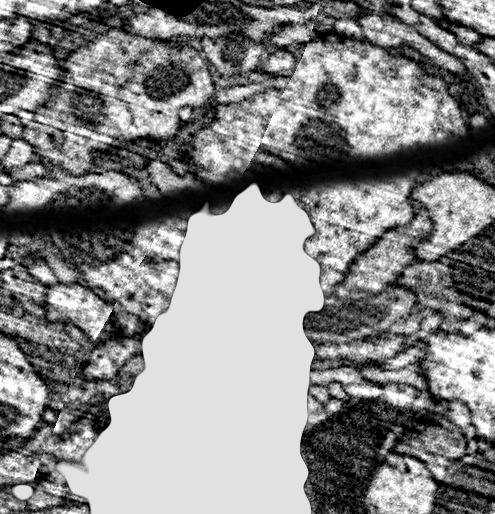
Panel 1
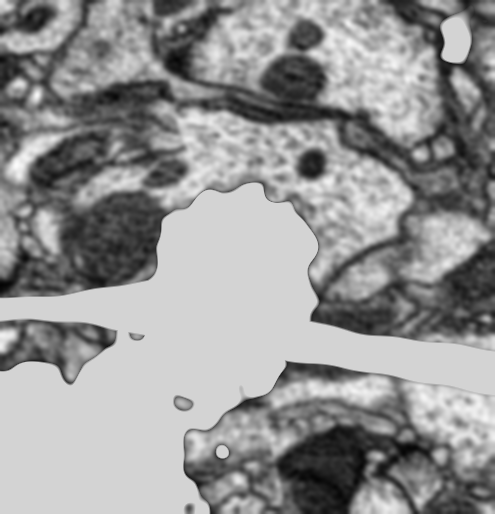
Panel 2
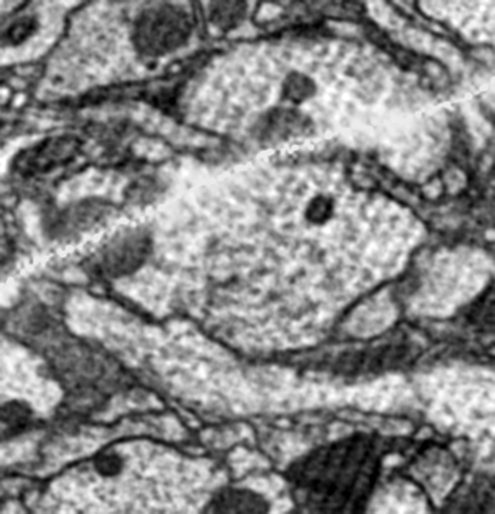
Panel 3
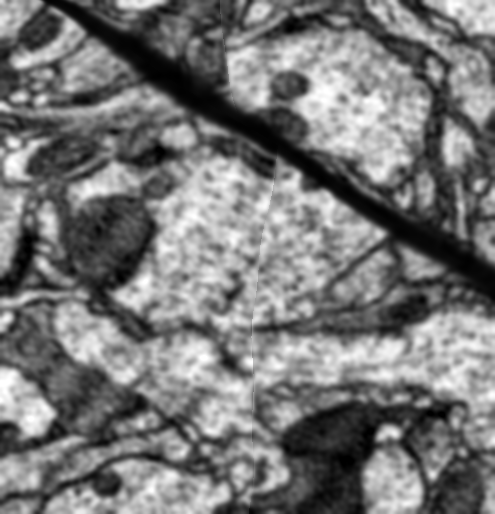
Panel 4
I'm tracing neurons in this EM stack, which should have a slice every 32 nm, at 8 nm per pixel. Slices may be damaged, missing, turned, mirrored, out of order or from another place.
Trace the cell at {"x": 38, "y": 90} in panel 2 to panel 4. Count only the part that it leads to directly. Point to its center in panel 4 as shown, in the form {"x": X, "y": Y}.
{"x": 40, "y": 99}

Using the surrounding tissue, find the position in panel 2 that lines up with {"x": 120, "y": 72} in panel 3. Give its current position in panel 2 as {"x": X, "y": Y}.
{"x": 138, "y": 71}

